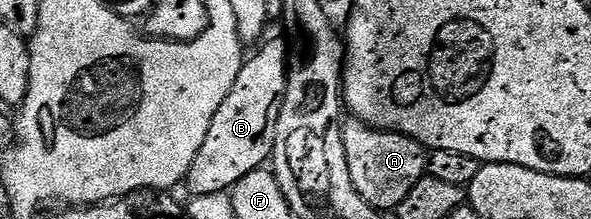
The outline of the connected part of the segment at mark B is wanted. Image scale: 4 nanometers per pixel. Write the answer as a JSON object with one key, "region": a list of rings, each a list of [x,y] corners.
{"region":[[[280,40],[263,44],[255,49],[257,52],[253,56],[251,53],[245,59],[238,78],[234,78],[234,86],[230,94],[226,94],[226,102],[218,106],[214,114],[214,122],[210,122],[210,130],[206,130],[206,142],[202,142],[202,150],[198,150],[186,177],[186,185],[188,184],[192,196],[228,192],[242,178],[246,178],[246,174],[265,167],[272,159],[274,130],[278,126],[278,110],[282,110],[282,98],[288,81],[290,51],[288,52],[287,46]]]}

